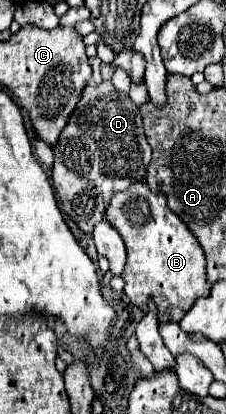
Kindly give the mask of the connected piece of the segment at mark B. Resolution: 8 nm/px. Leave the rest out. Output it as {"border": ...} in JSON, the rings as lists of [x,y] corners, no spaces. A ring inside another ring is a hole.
{"border":[[[134,183],[112,197],[106,209],[106,221],[118,229],[128,249],[128,261],[122,273],[126,281],[124,293],[144,313],[148,311],[148,299],[152,299],[158,307],[160,323],[178,323],[198,297],[210,295],[204,251],[200,251],[200,245],[182,219],[168,209],[164,195],[152,193],[146,183]]]}

